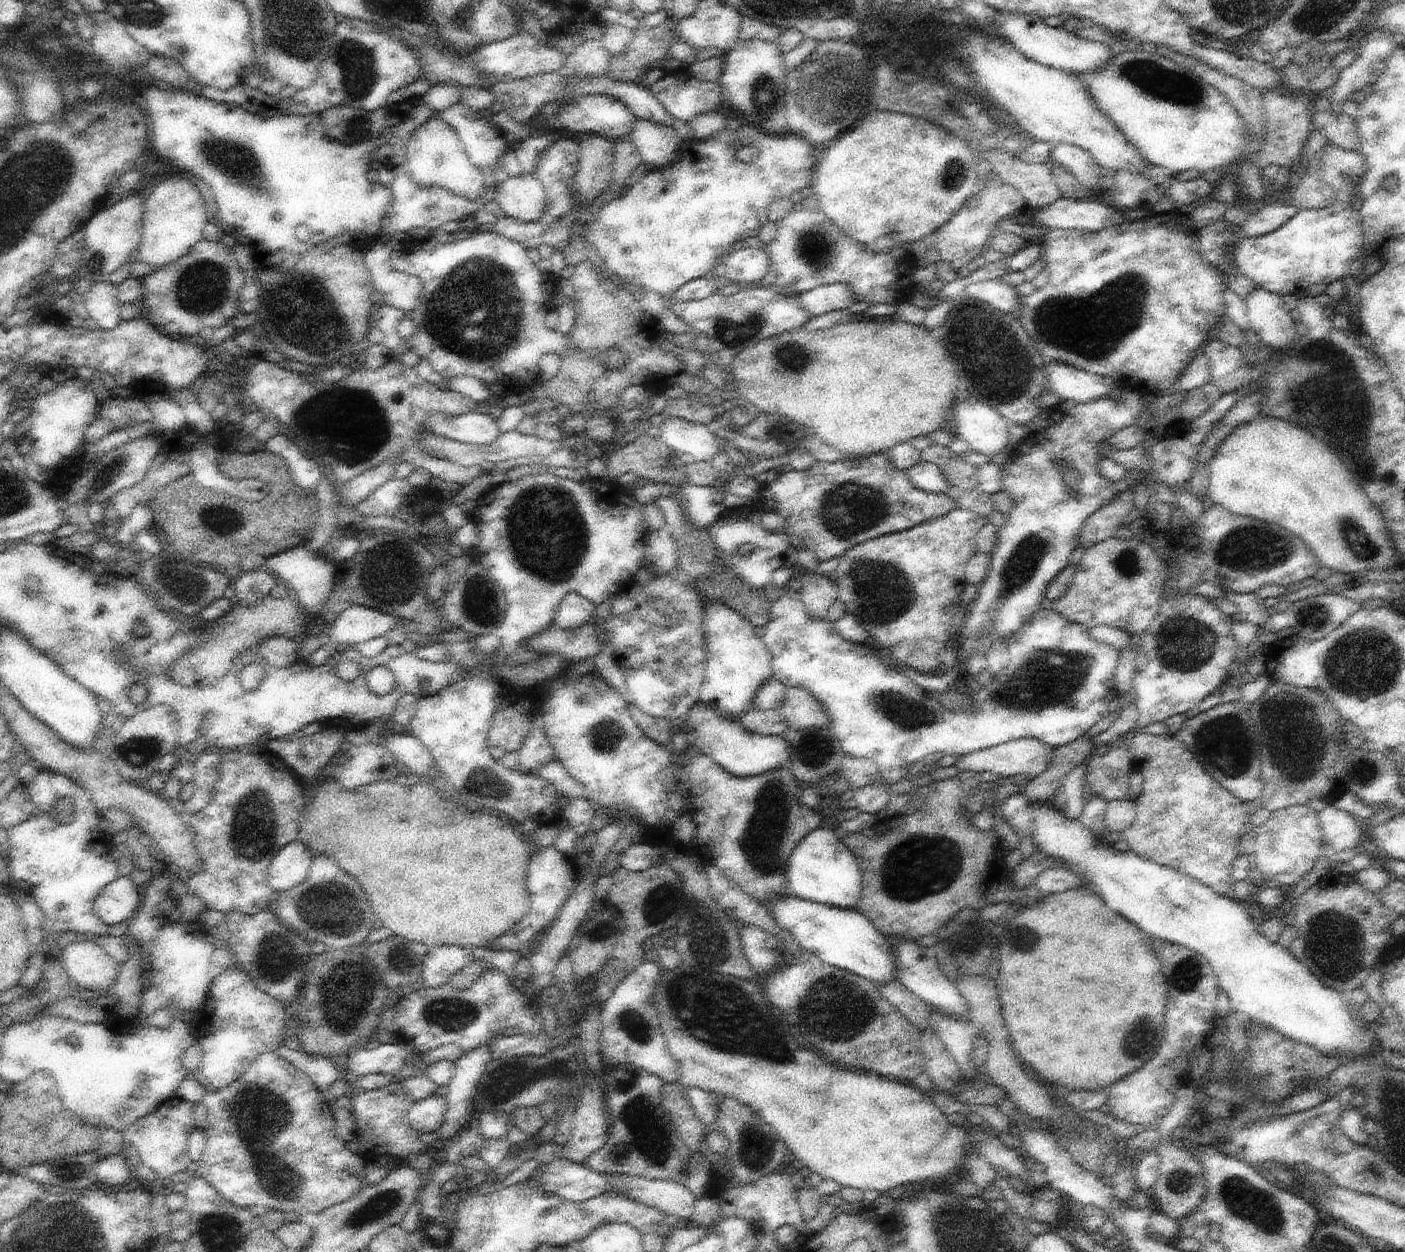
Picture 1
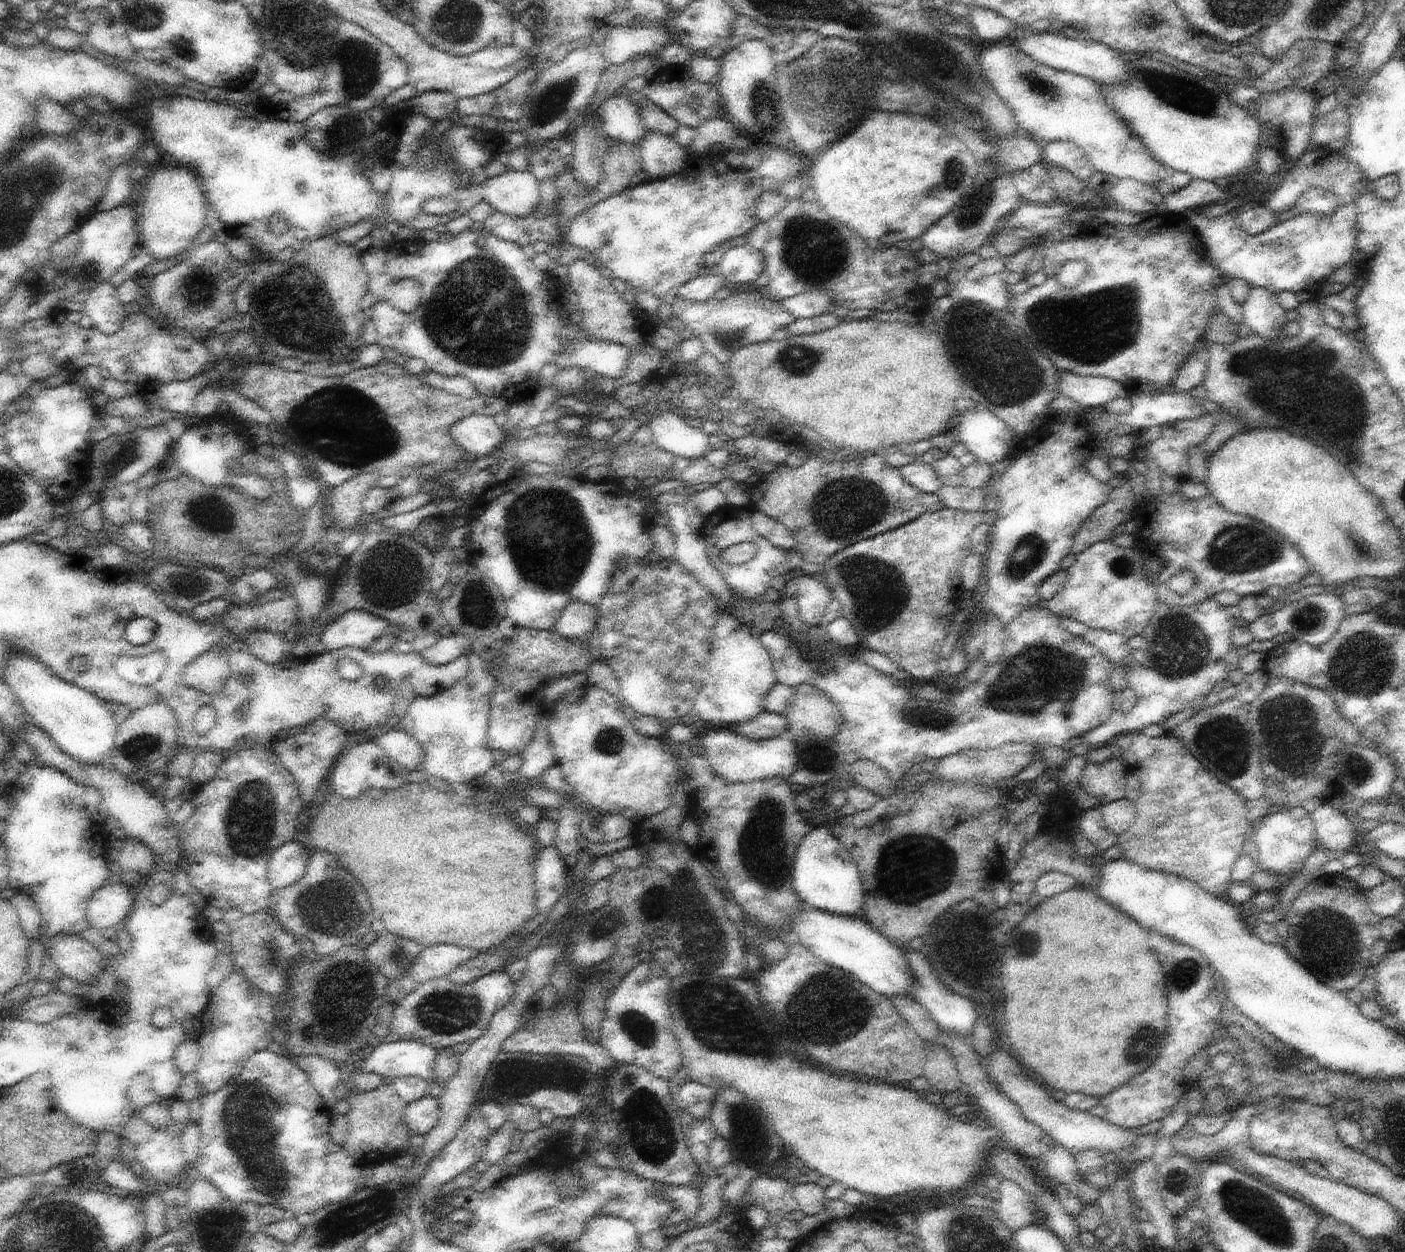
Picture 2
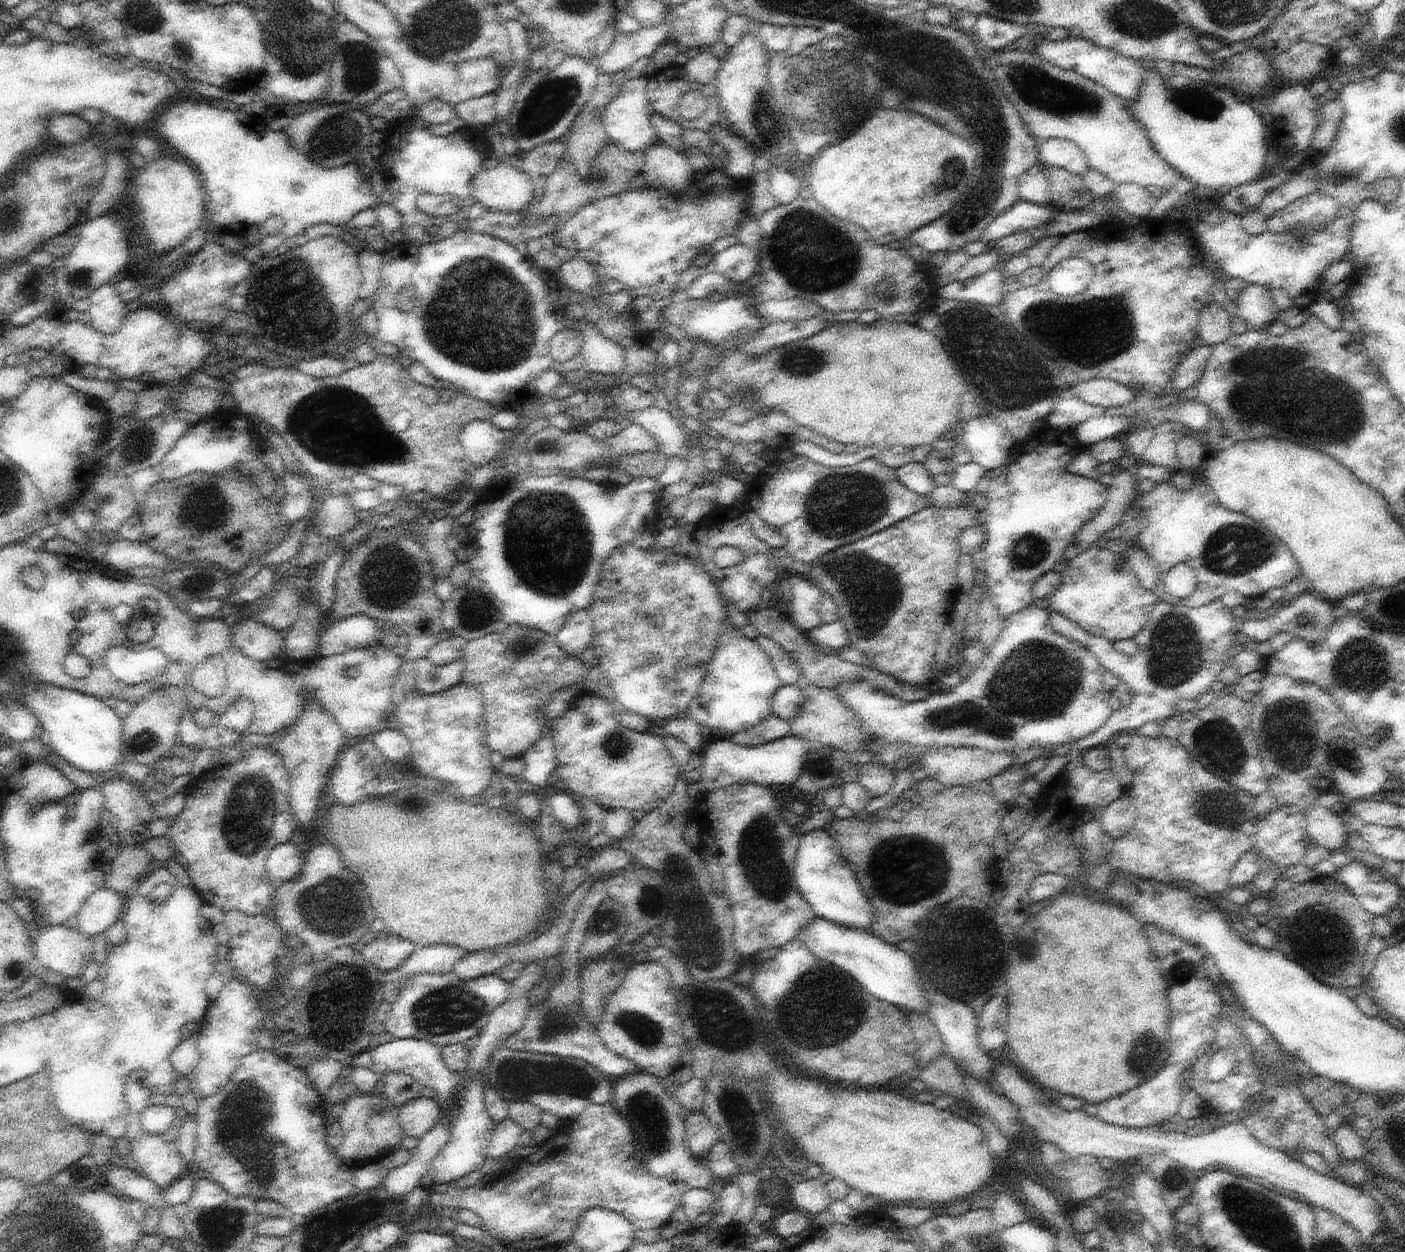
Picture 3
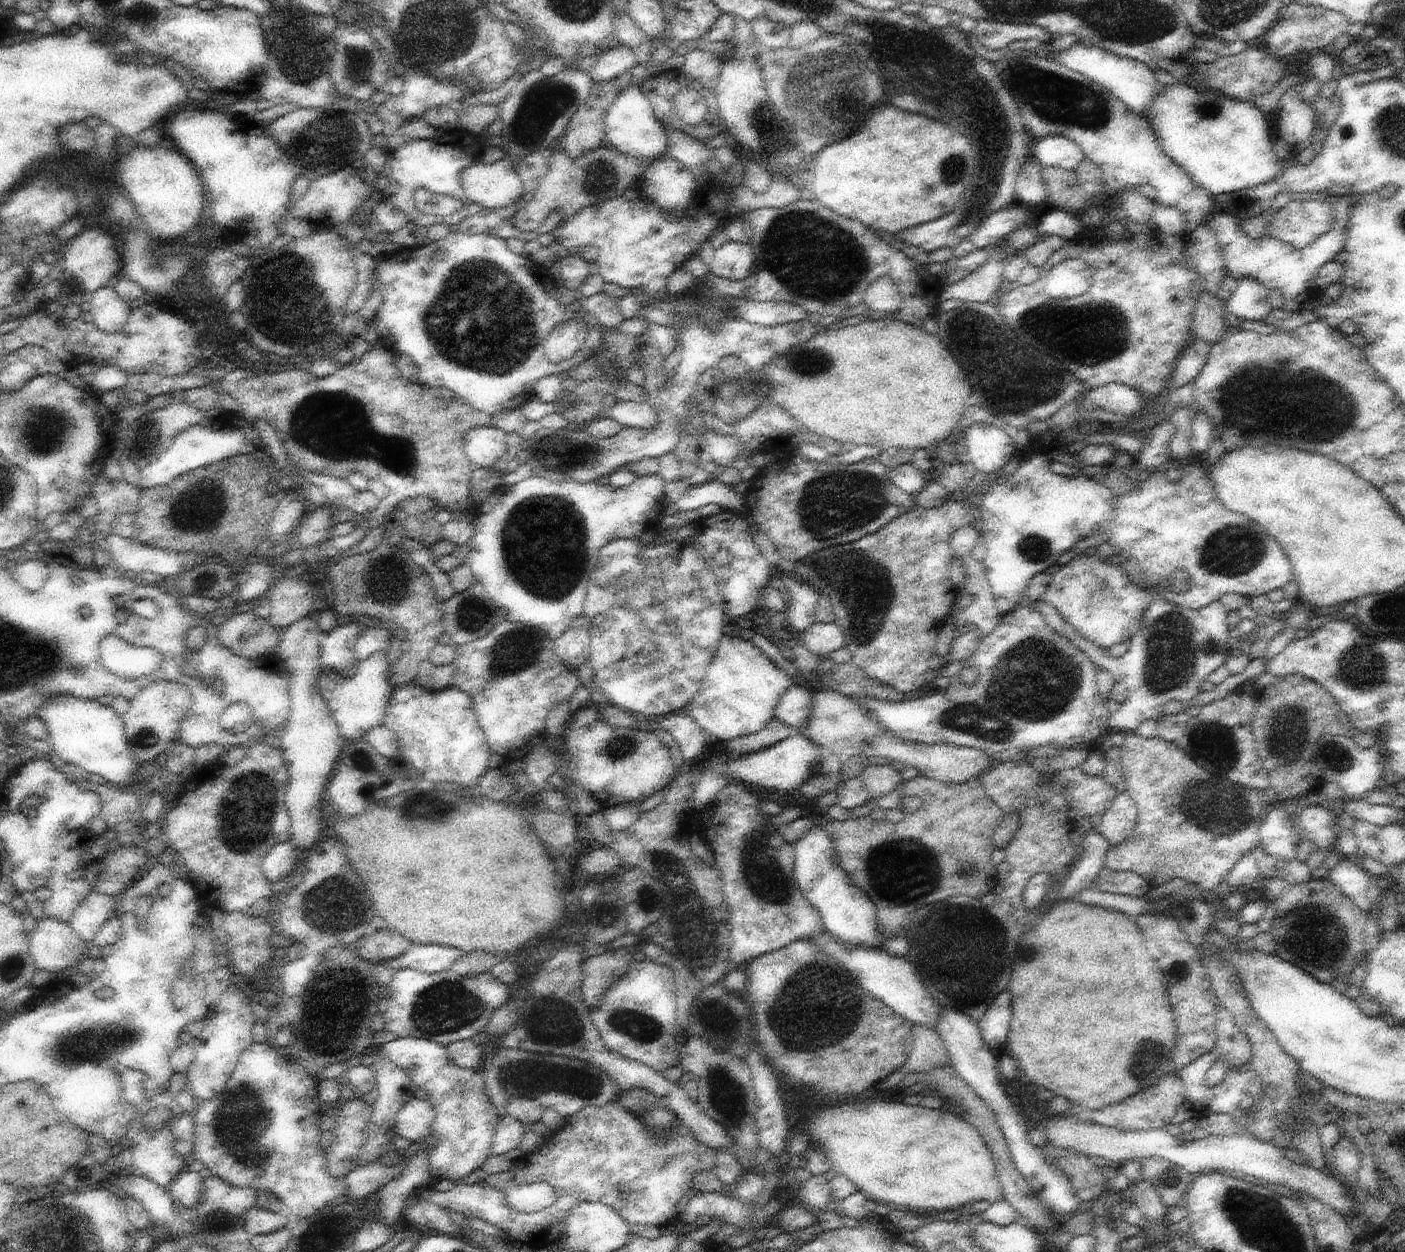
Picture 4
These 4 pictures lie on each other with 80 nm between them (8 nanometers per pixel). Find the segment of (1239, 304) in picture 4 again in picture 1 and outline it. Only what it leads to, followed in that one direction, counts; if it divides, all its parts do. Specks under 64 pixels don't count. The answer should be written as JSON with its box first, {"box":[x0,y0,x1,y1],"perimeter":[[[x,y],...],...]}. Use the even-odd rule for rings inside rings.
{"box":[1245,287,1302,353],"perimeter":[[[1260,287],[1246,297],[1245,303],[1252,330],[1267,348],[1288,353],[1302,338],[1282,295]]]}

